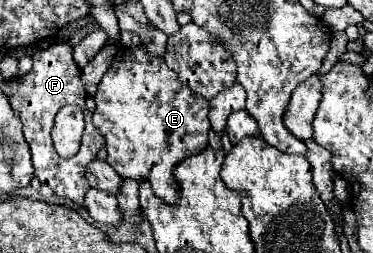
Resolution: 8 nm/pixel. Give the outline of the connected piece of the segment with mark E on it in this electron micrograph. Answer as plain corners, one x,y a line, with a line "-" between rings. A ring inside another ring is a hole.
141,46
123,48
123,58
113,60
111,70
103,76
101,84
97,86
97,94
93,96
97,108
93,112
93,124
101,130
107,140
107,162
121,178
133,178
137,182
145,180
151,184
155,196
161,196
165,204
179,202
179,184
173,176
173,170
185,156
195,156
207,148
207,134
209,134
209,102
197,96
179,76
167,68
165,60
157,60
149,56

